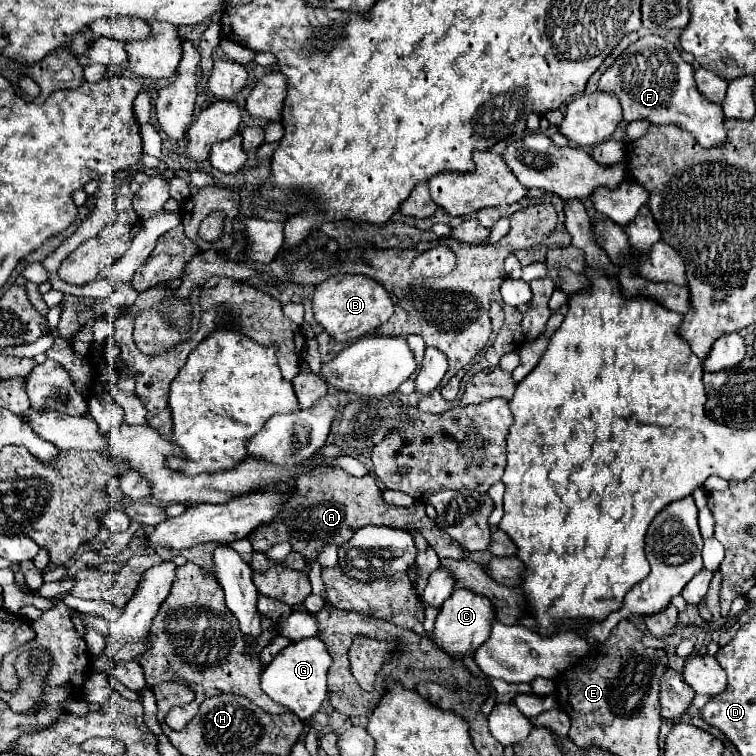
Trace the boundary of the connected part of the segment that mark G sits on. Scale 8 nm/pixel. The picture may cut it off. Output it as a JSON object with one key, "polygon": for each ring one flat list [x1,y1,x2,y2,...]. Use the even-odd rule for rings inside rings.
{"polygon":[[320,639,296,641,296,643,288,645,286,649,282,649,266,665,266,669,262,671,262,677,260,677,262,691,270,699,280,703,288,711,292,711,296,717,306,721,320,709,322,701,328,697,326,673,330,669,330,663,332,663,332,659,330,659,330,655,328,655,328,651]]}

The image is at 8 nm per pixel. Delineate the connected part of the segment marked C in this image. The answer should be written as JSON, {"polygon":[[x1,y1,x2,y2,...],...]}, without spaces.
{"polygon":[[458,589,450,595,450,599,446,599,446,603,442,603,440,613,436,617,436,623,434,623,434,629,430,633,430,639,434,645,438,645,438,649,442,653,446,653,454,661,458,661,466,655,470,655,470,657,474,655,478,645,482,645,490,637,492,623,494,623,492,603,488,599,472,593,472,591]]}

